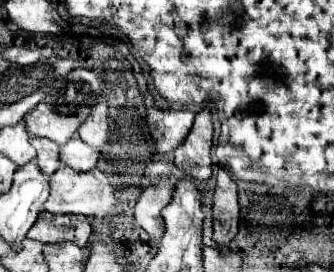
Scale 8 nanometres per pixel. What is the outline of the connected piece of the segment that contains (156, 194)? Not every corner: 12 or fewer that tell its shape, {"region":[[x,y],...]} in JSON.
{"region":[[168,179],[144,189],[134,219],[154,241],[164,233],[160,211],[174,187]]}

